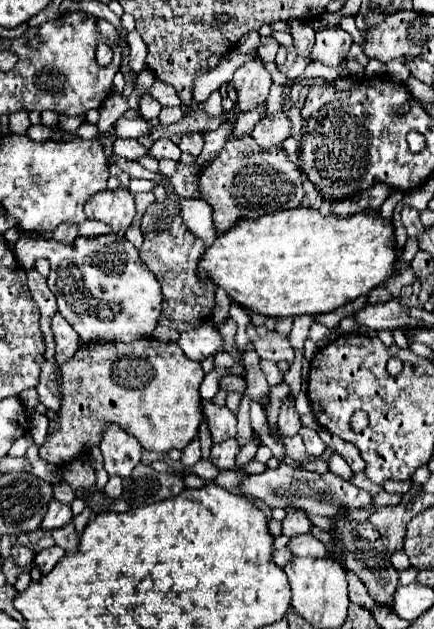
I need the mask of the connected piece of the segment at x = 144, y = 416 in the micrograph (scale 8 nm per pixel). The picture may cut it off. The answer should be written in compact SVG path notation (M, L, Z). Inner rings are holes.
M142 338L130 344L82 344L78 352L60 366L60 378L62 426L54 434L48 434L46 442L38 450L40 458L50 464L66 466L84 458L84 454L100 444L106 424L124 428L142 444L144 450L152 452L168 452L172 448L184 450L184 446L198 436L198 426L202 422L198 388L204 372L198 362L186 358L176 342L162 344L158 340Z

